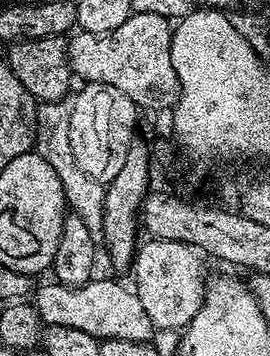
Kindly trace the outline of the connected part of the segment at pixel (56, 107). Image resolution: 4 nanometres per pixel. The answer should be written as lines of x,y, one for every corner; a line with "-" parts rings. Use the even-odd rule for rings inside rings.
71,96
64,97
60,101
41,102
36,110
36,135
34,138
34,149
50,167
54,168
56,174
62,181
65,206
69,212
80,218
85,224
92,239
101,242
104,238
105,217
105,191
103,182
91,179
78,167
75,162
74,153
70,146
70,120
73,110

